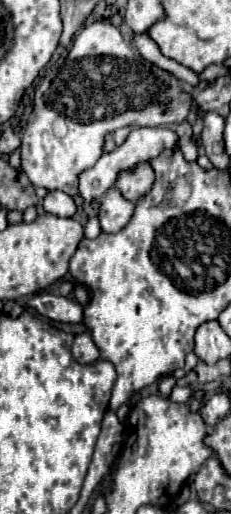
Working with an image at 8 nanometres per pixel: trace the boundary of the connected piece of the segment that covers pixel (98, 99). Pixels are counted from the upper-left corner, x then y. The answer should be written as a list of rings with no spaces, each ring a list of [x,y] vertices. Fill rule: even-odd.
[[[102,21],[84,27],[58,71],[50,71],[42,77],[34,93],[34,109],[22,131],[22,171],[28,175],[34,187],[48,191],[64,191],[68,195],[78,193],[78,175],[90,169],[104,155],[104,139],[120,127],[160,127],[180,125],[188,121],[190,113],[196,113],[198,105],[194,97],[184,89],[182,81],[172,73],[144,61],[138,51],[130,49],[120,31]],[[62,107],[62,115],[52,109]]]

